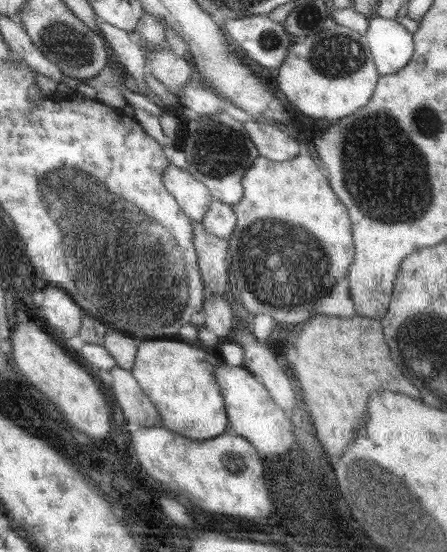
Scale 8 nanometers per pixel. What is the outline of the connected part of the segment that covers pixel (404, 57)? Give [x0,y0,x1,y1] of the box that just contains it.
[365,18,414,76]

